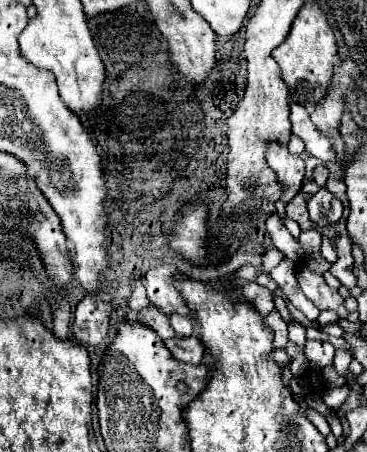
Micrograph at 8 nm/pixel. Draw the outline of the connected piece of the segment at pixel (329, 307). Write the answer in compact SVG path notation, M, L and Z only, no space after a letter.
M300 263L296 279L298 279L304 295L320 311L334 311L334 313L338 313L338 317L348 317L348 309L344 307L344 299L340 297L340 293L336 289L328 287L328 283L324 281L322 275L308 271L308 267L304 263Z

